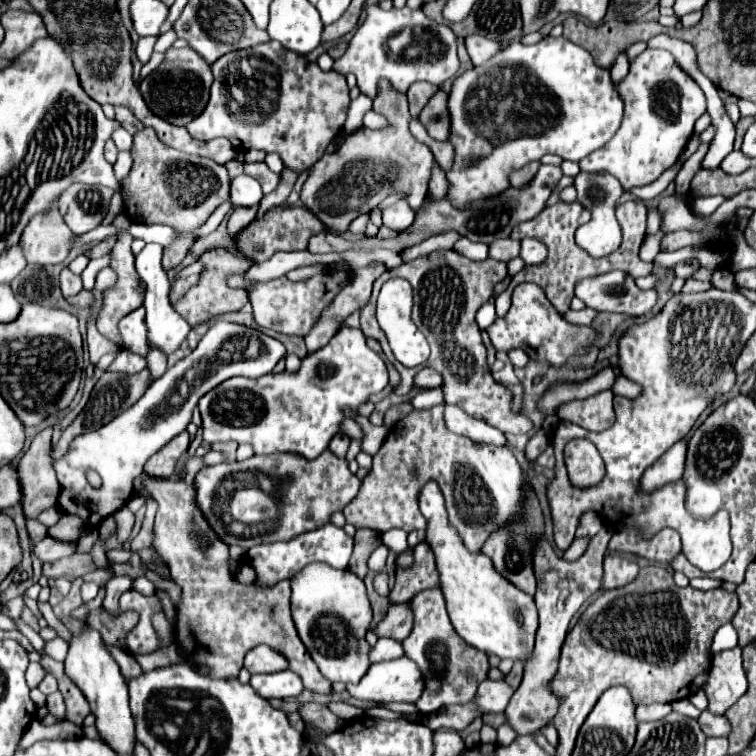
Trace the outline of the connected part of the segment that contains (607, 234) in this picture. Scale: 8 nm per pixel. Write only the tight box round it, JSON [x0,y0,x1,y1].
[574,172,624,258]

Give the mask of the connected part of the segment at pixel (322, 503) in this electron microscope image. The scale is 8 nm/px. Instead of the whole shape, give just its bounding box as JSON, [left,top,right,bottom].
[194,452,360,548]

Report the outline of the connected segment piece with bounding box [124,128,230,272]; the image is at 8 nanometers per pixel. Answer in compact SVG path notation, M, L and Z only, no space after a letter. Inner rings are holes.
M142 128L134 134L132 170L124 180L124 210L132 222L140 224L168 224L178 232L178 238L164 250L164 270L182 264L184 256L194 244L194 230L198 230L224 200L228 200L230 178L228 170L210 158L190 156L176 148L164 146L156 130ZM132 198L132 202L130 202Z

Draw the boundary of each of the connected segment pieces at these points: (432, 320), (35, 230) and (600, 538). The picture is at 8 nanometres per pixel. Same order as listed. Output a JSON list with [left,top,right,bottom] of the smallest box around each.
[[360,250,533,434],[22,206,76,264],[506,528,612,734]]

